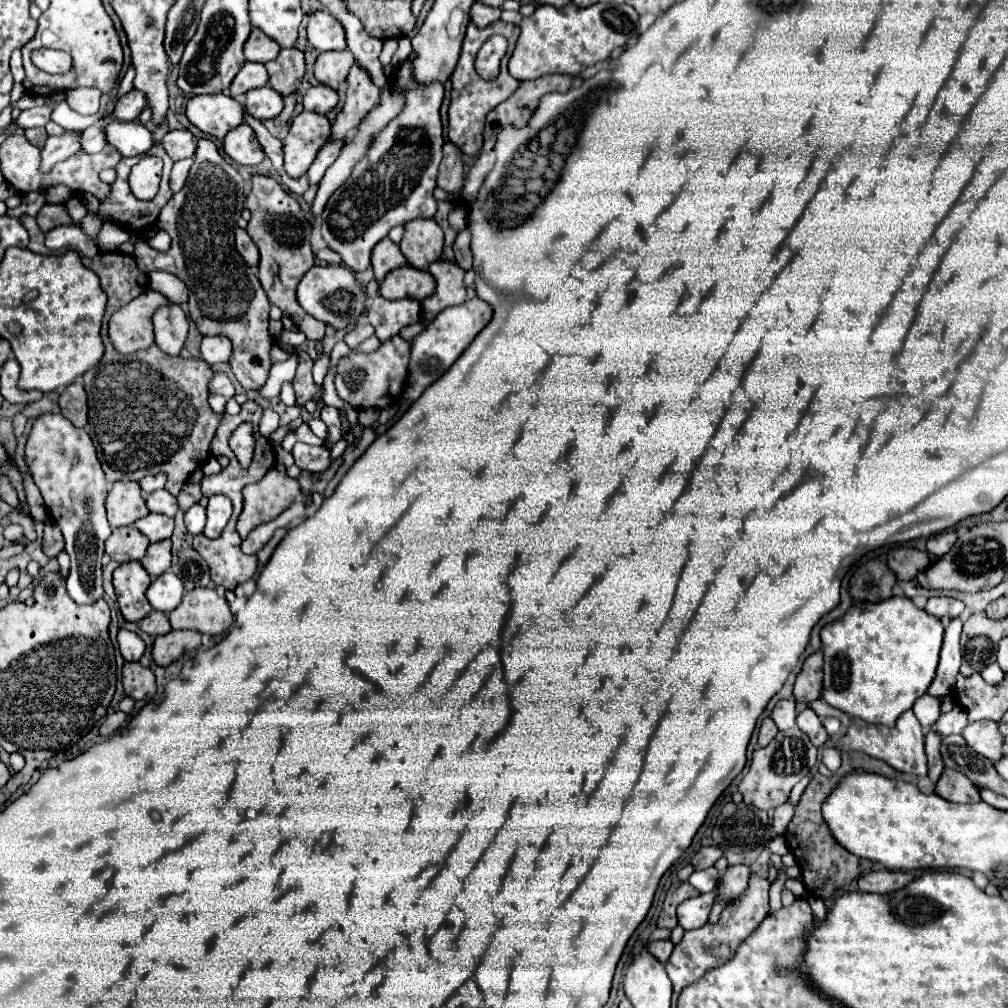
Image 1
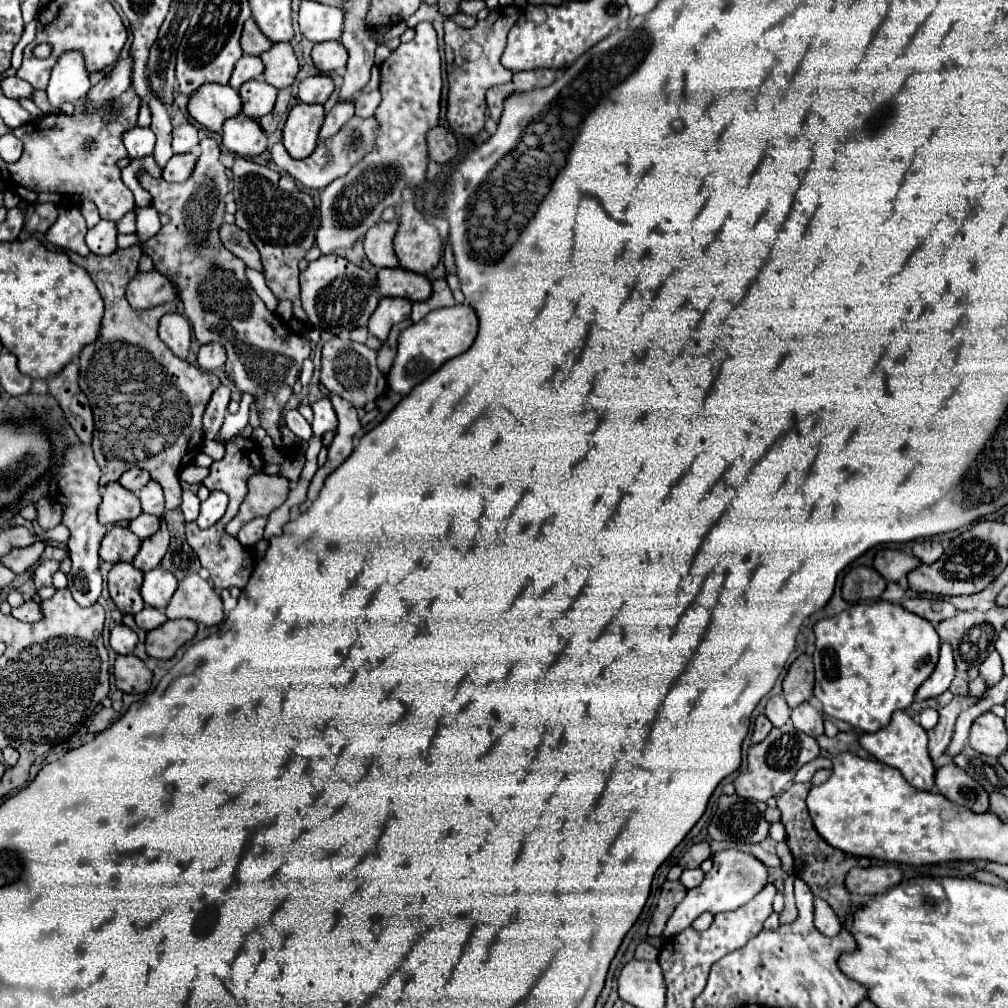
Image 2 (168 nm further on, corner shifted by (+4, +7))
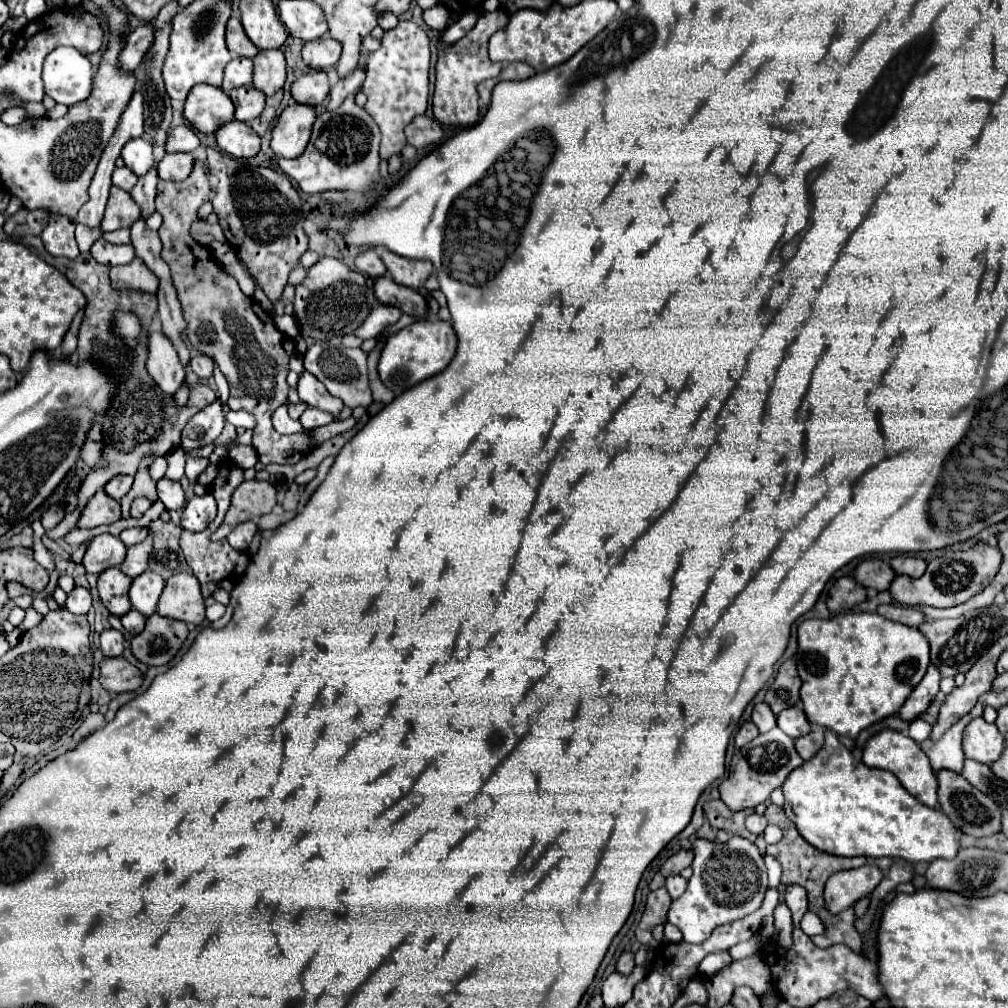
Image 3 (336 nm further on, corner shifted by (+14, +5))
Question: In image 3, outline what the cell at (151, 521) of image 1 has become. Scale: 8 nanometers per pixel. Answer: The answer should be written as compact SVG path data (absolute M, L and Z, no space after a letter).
M126 529L126 531L120 533L120 539L126 547L130 547L130 545L136 545L136 543L144 541L146 535L148 535L148 529Z

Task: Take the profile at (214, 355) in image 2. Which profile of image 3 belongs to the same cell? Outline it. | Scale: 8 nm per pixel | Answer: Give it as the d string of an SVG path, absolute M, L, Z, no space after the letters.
M198 355L198 357L194 357L194 359L190 361L190 367L192 367L192 371L194 371L198 377L208 379L208 377L212 377L214 363L212 363L212 359L206 357L206 355Z

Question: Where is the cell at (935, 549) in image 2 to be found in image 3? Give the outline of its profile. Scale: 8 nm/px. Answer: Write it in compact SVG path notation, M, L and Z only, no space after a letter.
M896 555L890 559L890 567L894 569L896 575L908 575L912 579L920 577L926 569L924 559L920 557L912 557L912 555Z

